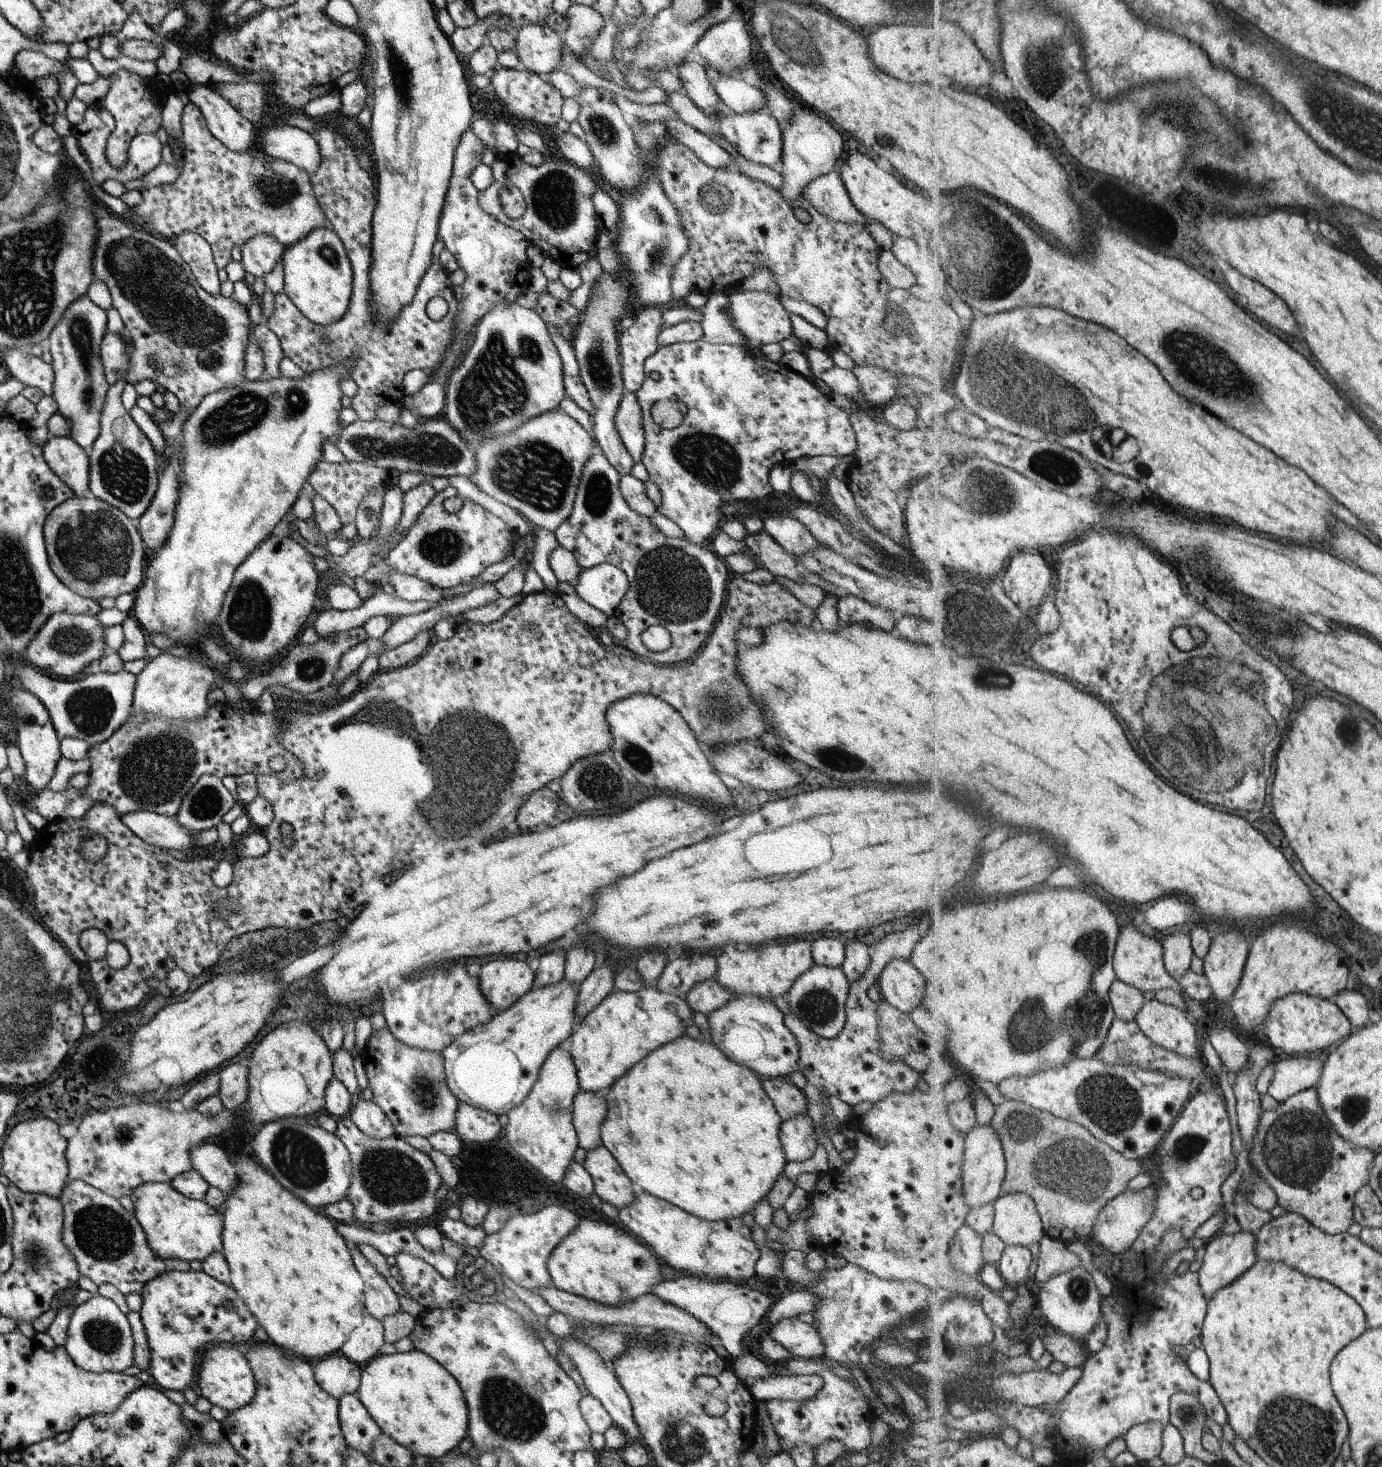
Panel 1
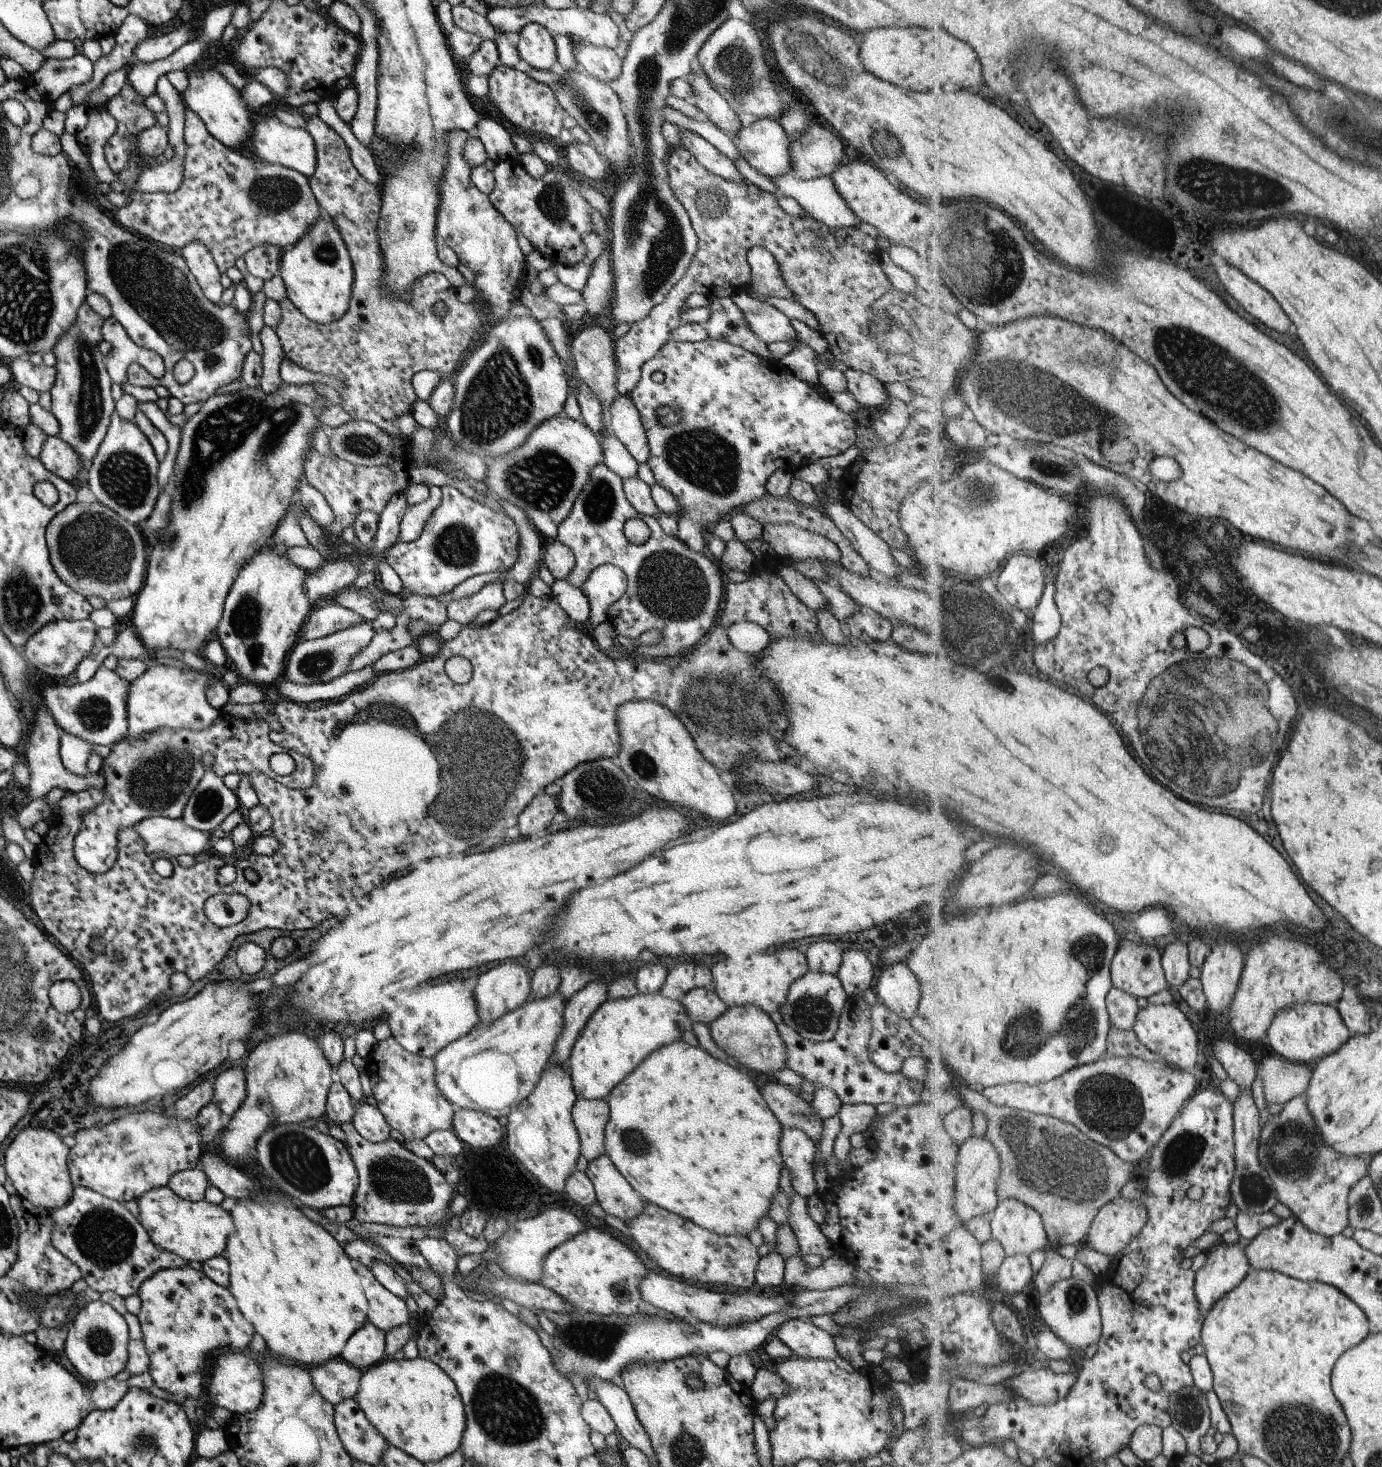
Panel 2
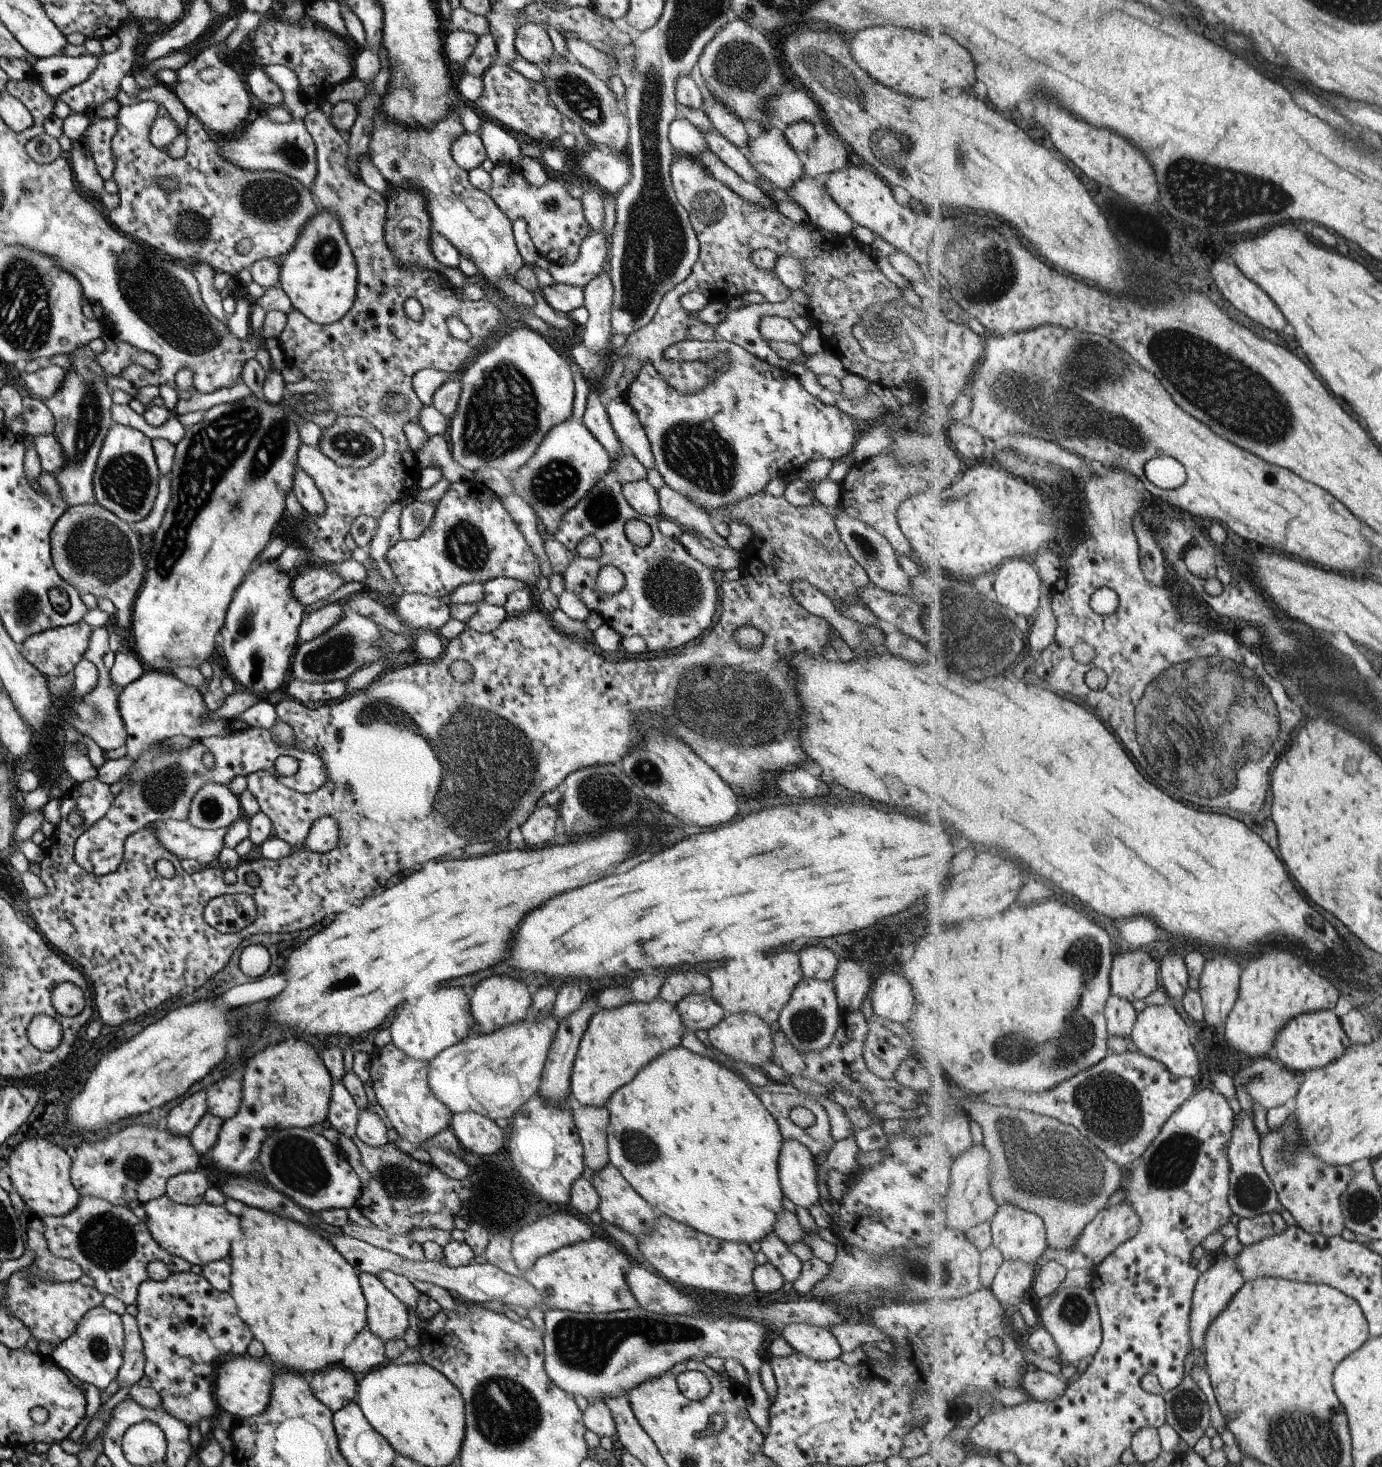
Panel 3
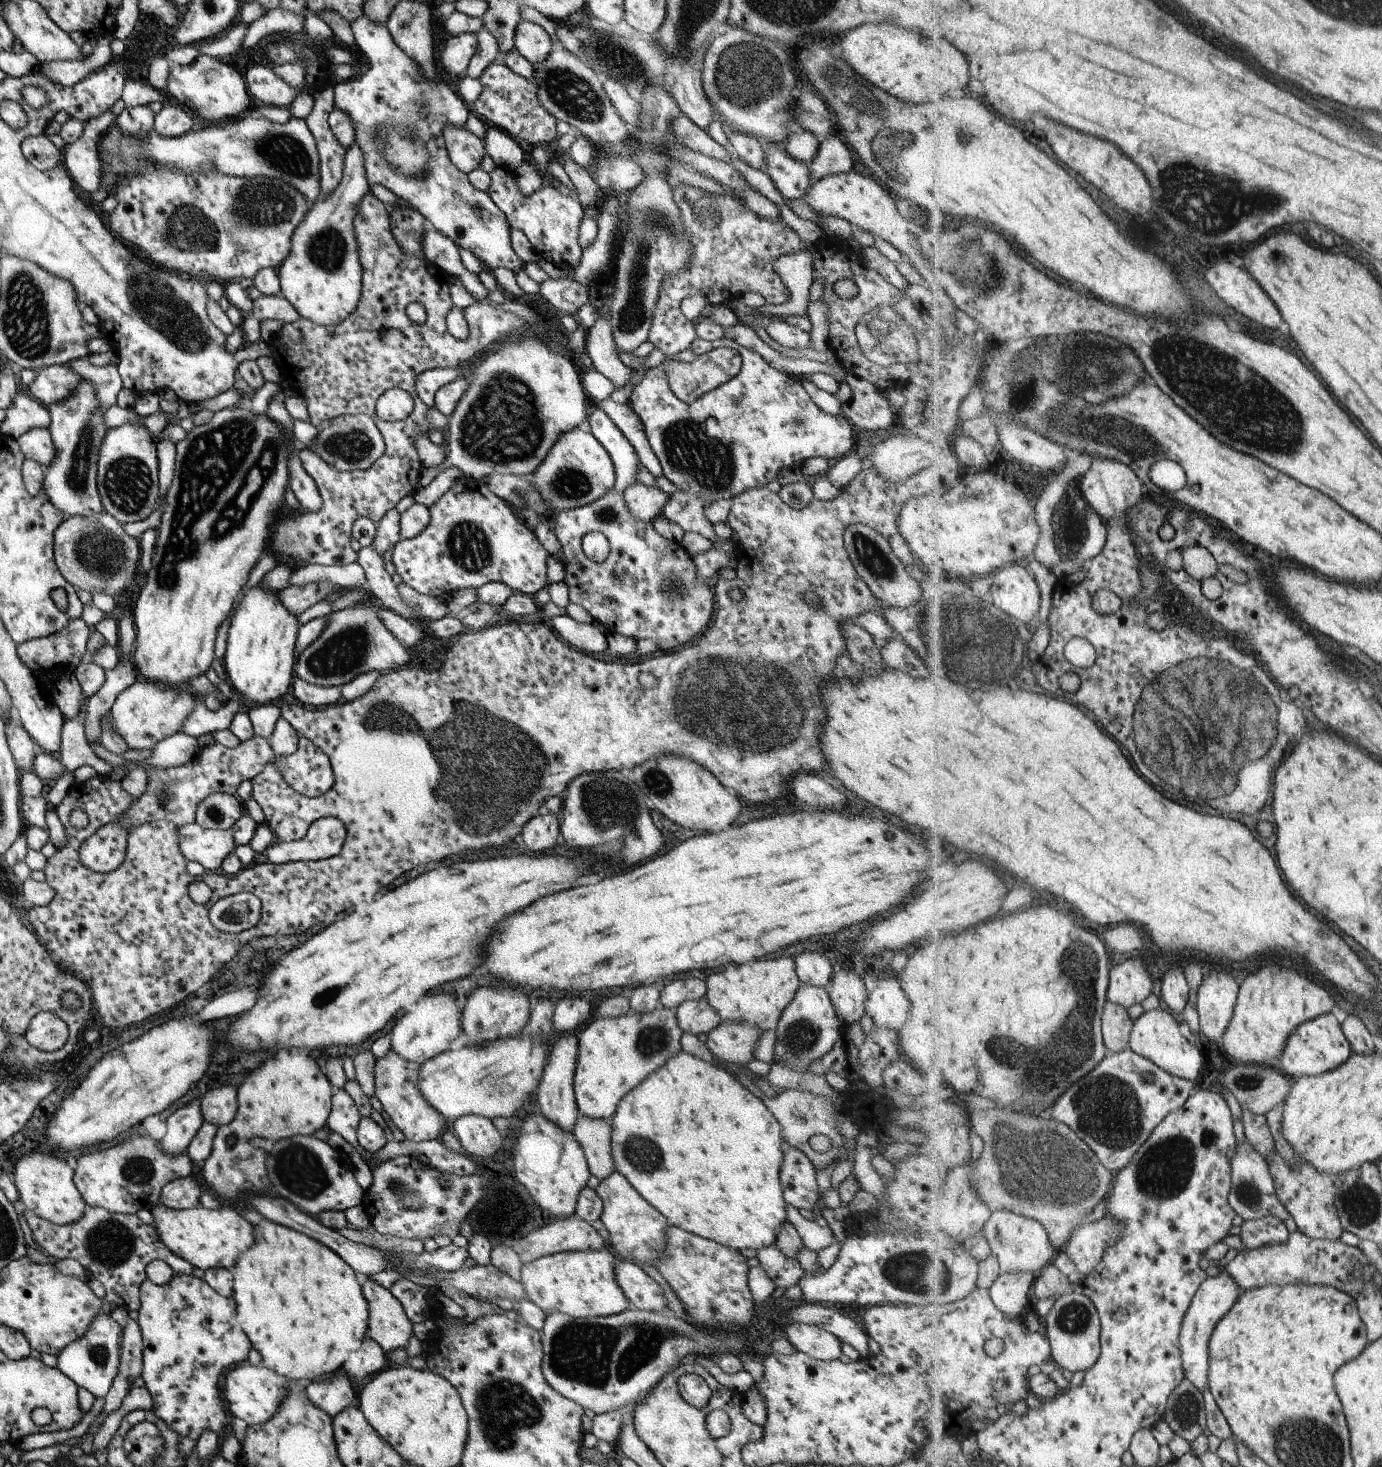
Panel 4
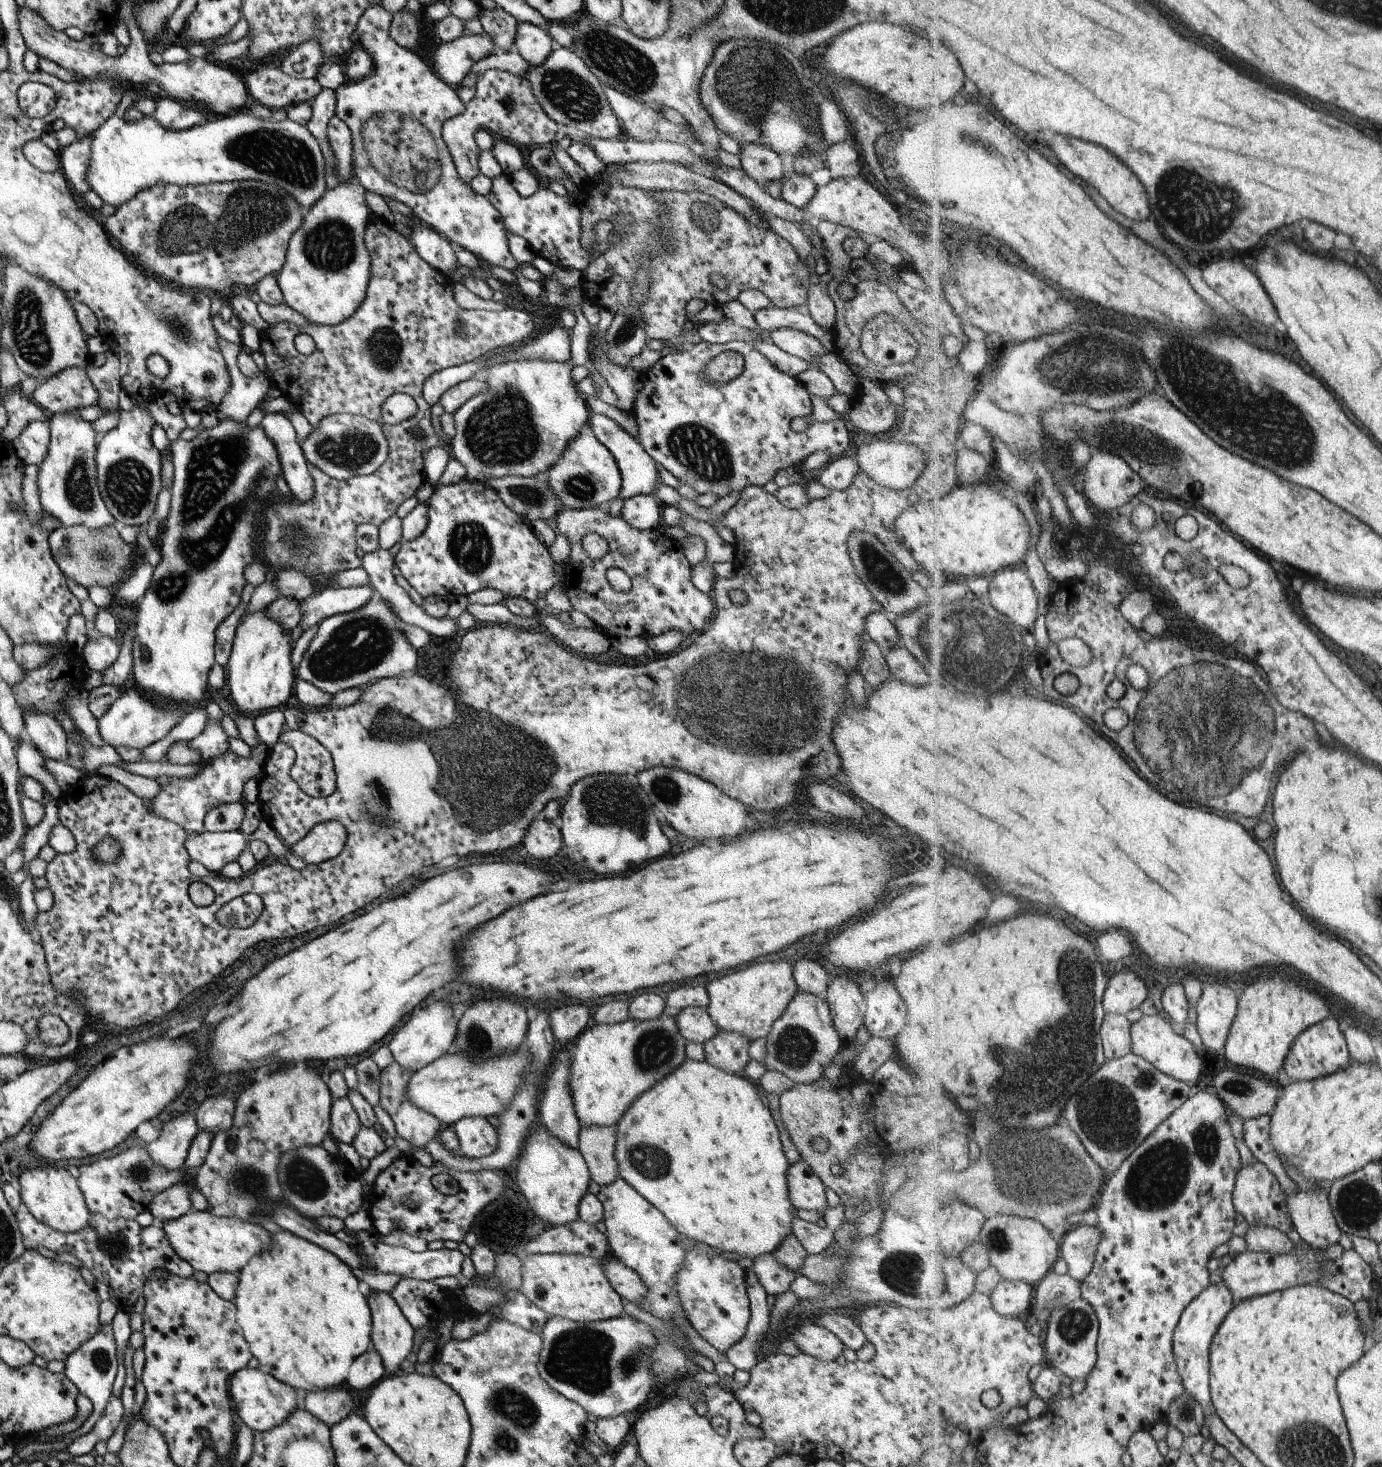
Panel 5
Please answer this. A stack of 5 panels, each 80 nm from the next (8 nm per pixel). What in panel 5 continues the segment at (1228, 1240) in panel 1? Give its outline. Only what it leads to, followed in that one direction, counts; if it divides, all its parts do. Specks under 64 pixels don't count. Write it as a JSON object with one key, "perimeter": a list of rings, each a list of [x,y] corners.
{"perimeter":[[[1224,1282],[1210,1284],[1193,1302],[1186,1308],[1182,1319],[1178,1324],[1178,1330],[1174,1334],[1174,1353],[1178,1362],[1178,1371],[1182,1376],[1184,1388],[1196,1401],[1199,1401],[1206,1412],[1211,1405],[1211,1374],[1209,1374],[1209,1348],[1211,1342],[1225,1322],[1227,1315],[1234,1310],[1234,1294],[1230,1286]]]}

